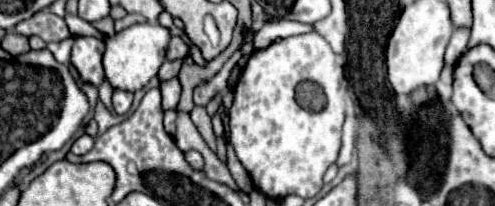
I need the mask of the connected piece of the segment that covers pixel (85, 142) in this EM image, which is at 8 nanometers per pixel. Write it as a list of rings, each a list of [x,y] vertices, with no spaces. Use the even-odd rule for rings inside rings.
[[[87,133],[81,135],[81,137],[71,145],[71,151],[73,151],[75,155],[85,155],[85,153],[91,151],[91,149],[93,149],[93,137],[89,137]]]

